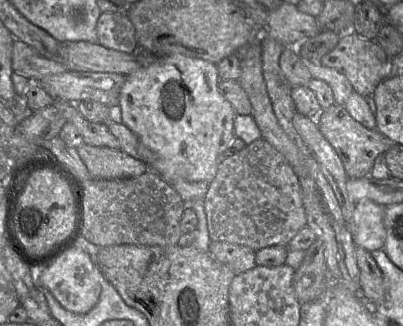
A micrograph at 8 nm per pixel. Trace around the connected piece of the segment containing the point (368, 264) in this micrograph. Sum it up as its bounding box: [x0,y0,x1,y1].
[355,245,386,304]

